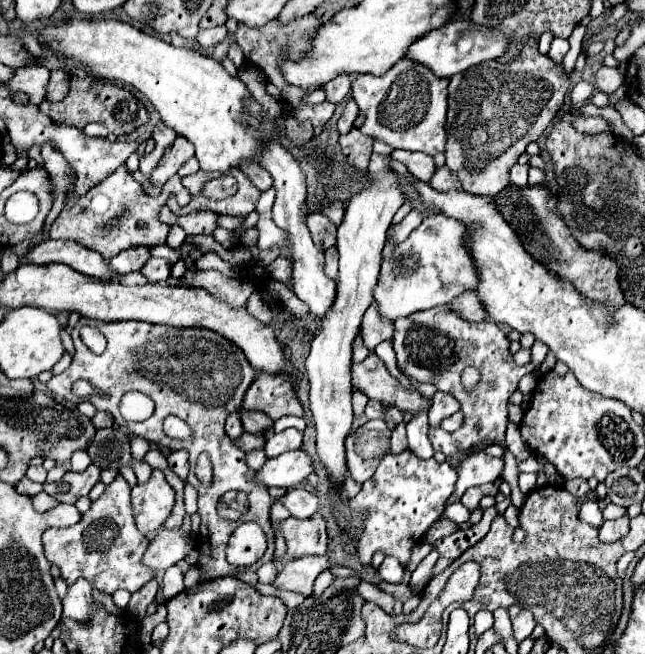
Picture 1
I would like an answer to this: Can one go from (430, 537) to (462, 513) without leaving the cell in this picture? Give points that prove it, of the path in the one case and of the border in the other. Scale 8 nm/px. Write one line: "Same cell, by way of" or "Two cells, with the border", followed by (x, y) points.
Two cells, with the border (442, 515), (447, 517), (447, 519), (450, 519), (451, 521), (454, 521), (458, 524)

